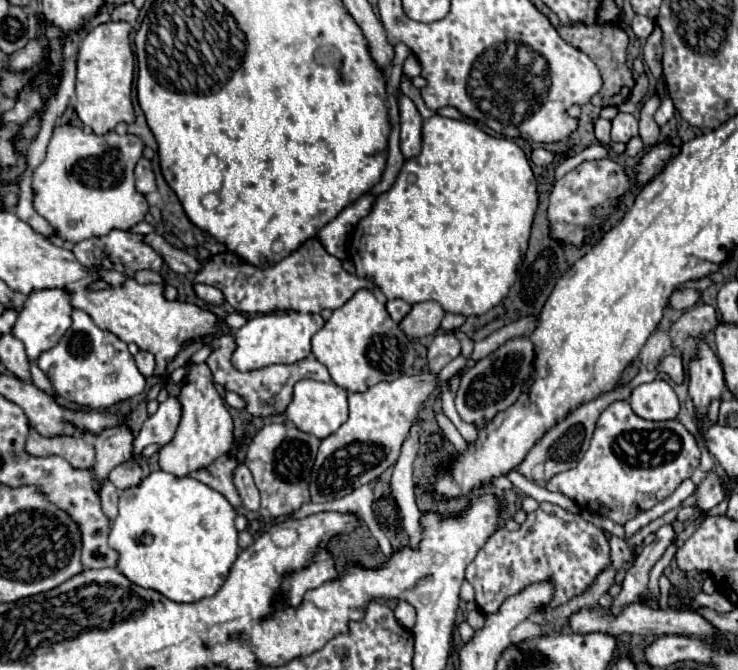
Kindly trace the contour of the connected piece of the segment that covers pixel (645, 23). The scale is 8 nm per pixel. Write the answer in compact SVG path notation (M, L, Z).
M635 16L631 28L637 38L649 38L649 34L653 32L653 20L649 20L647 16Z

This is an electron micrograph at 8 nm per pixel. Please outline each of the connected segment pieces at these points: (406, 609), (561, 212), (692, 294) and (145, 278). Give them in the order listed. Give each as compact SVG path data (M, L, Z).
M399 602L397 604L397 608L395 608L395 618L397 618L397 622L401 624L401 626L405 626L405 628L413 628L413 624L415 624L415 610L407 604L407 602Z
M601 158L595 162L583 162L561 180L555 182L555 188L549 198L549 226L555 240L569 244L583 244L591 230L597 230L601 222L611 214L615 200L623 196L629 188L623 168L609 160Z
M677 288L671 298L669 298L669 306L675 308L675 310L687 310L691 306L695 306L701 298L701 292L699 290L693 290L693 288Z
M150 270L138 271L134 278L140 284L156 283L164 285L161 275Z

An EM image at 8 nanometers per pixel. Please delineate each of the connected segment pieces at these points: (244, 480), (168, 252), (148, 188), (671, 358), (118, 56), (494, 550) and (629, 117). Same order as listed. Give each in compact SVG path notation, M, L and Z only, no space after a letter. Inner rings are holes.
M237 464L237 468L233 470L233 484L241 496L241 504L247 510L259 510L259 490L245 464Z
M149 232L145 234L145 244L153 244L153 248L157 248L157 252L161 252L161 258L169 264L169 268L173 272L179 274L187 274L187 272L197 272L201 270L201 264L197 262L195 256L171 246L159 232Z
M141 158L135 166L135 186L137 186L137 192L141 194L149 194L149 192L155 192L157 190L157 184L155 175L151 169L151 162L147 158Z
M669 355L661 360L657 366L658 372L665 372L677 384L684 381L684 367L679 355Z
M105 22L89 30L83 42L79 44L75 112L81 118L81 122L99 136L111 132L119 122L131 124L135 120L133 104L131 104L135 60L129 44L129 32L131 26L127 22Z
M541 502L519 530L509 532L499 528L467 566L465 578L475 588L475 602L483 614L497 612L509 596L515 596L529 584L553 580L553 588L557 588L557 592L553 592L553 604L549 604L549 608L541 608L541 612L545 612L581 596L605 564L609 564L609 540L601 528L583 520L581 514L569 512L551 502Z
M619 112L611 120L611 140L613 142L629 142L629 138L637 136L637 118L633 114Z

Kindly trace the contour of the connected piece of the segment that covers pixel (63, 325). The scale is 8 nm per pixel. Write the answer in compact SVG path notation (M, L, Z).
M39 290L27 296L25 306L13 326L13 336L23 342L29 360L37 360L41 352L53 348L61 340L61 336L71 326L71 310L73 306L69 298L63 298L63 290Z

